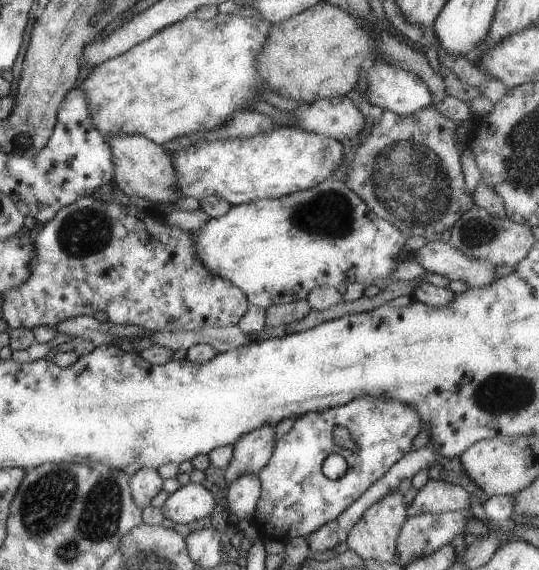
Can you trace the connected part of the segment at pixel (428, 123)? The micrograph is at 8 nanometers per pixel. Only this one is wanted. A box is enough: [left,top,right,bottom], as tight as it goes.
[343,103,473,242]

